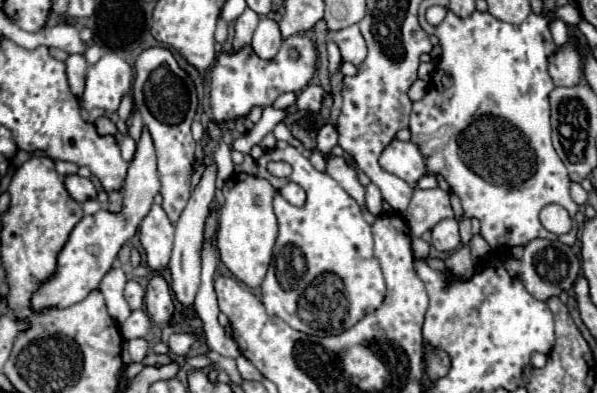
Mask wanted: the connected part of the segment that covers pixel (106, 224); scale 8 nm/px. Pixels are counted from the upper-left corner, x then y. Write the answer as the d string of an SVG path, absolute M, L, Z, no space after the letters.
M142 127L142 135L136 143L136 153L134 153L134 159L130 161L128 175L126 175L122 211L120 213L98 211L94 215L82 217L82 221L72 229L68 241L58 253L56 273L48 281L44 281L32 295L30 299L32 309L36 313L48 311L48 309L64 309L82 301L90 291L98 289L102 277L110 271L120 247L134 237L140 221L148 215L158 191L160 191L160 179L156 171L156 151L148 129Z

